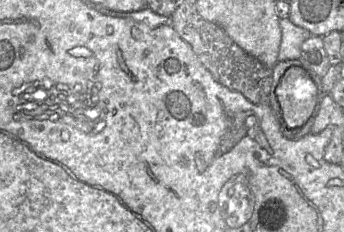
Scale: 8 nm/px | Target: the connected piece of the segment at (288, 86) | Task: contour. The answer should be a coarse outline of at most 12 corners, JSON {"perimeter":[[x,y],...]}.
{"perimeter":[[302,66],[286,70],[275,94],[284,122],[302,127],[317,85]]}

